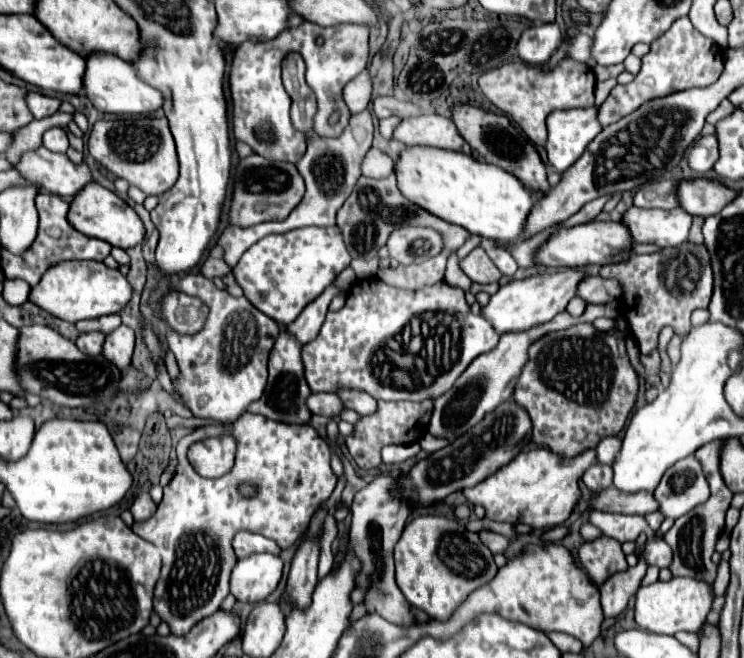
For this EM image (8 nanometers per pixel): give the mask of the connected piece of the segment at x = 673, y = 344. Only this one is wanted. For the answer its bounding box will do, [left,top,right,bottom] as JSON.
[668,336,684,368]

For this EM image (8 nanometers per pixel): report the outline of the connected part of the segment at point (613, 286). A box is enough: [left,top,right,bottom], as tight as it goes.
[576,276,620,304]

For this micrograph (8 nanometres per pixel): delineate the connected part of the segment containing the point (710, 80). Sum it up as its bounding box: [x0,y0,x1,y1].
[598,16,724,128]

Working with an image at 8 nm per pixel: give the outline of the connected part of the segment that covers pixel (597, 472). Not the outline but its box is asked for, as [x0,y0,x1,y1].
[582,462,612,492]

